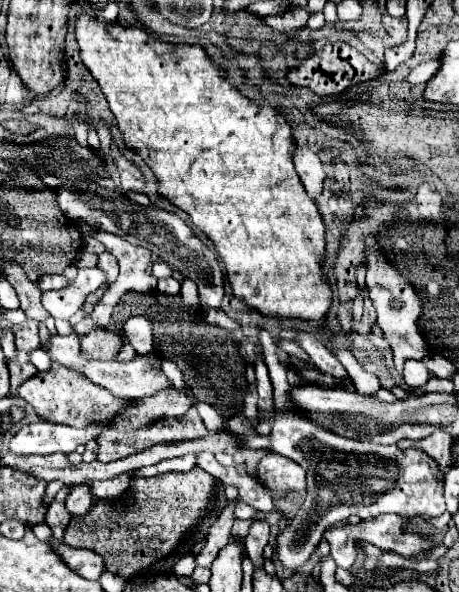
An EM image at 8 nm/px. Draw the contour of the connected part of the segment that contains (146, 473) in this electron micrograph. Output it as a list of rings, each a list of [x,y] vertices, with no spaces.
[[[188,453],[188,455],[182,455],[182,457],[174,457],[174,459],[168,459],[168,461],[160,461],[156,465],[150,465],[150,467],[142,467],[138,471],[134,471],[134,477],[152,477],[152,475],[160,475],[160,473],[166,473],[166,471],[178,471],[178,473],[186,473],[194,467],[196,463],[196,455],[194,453]]]

